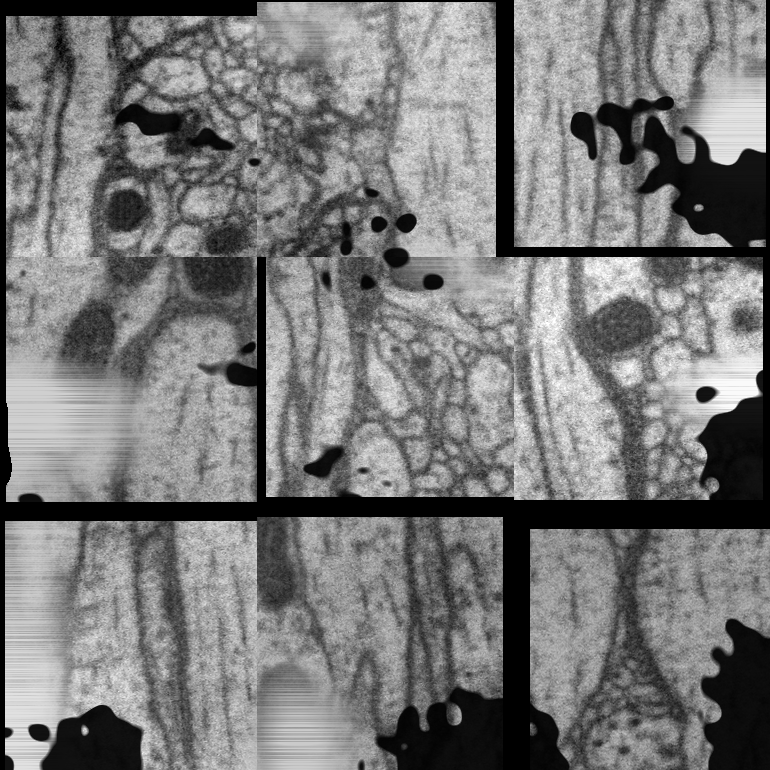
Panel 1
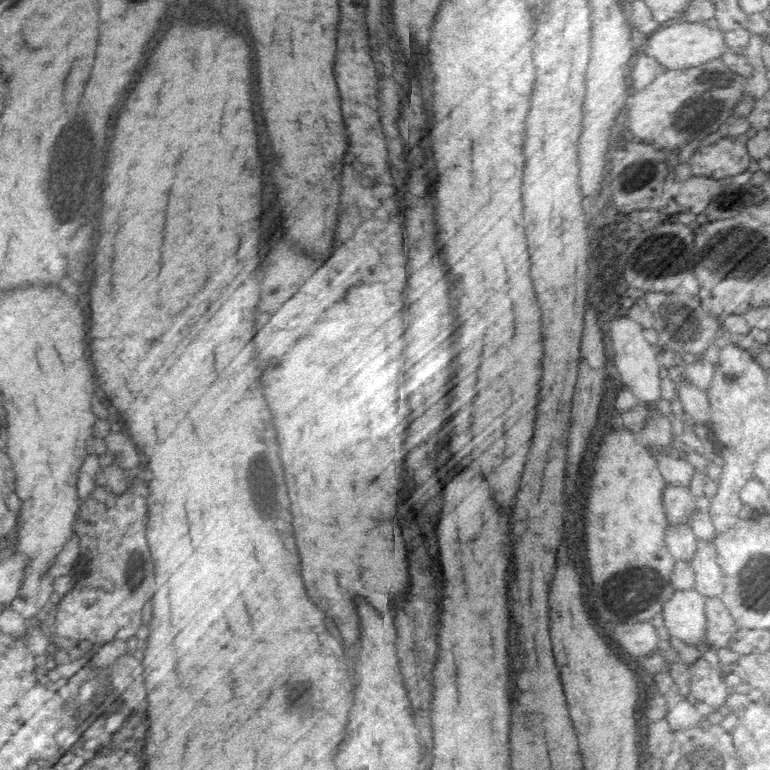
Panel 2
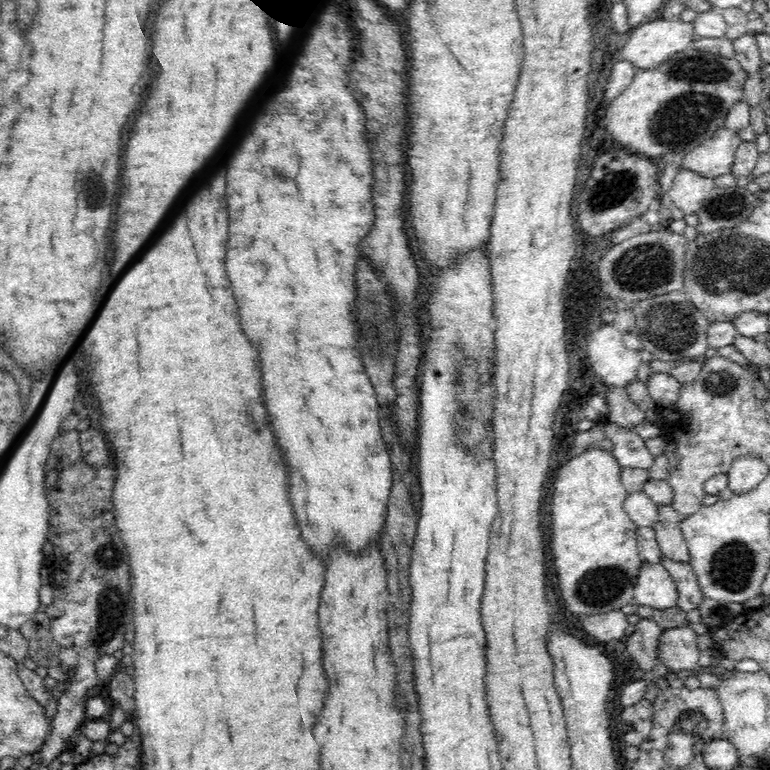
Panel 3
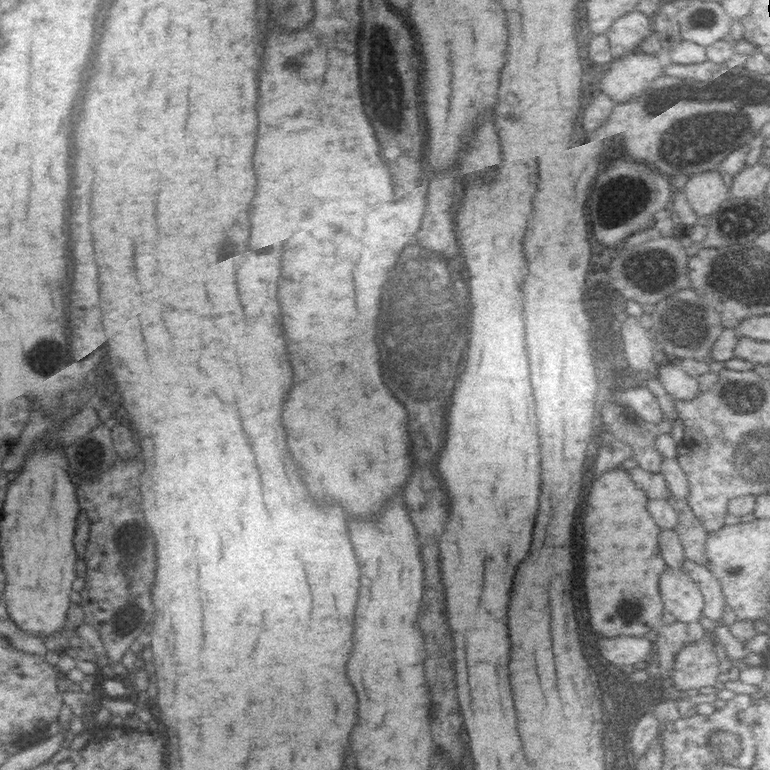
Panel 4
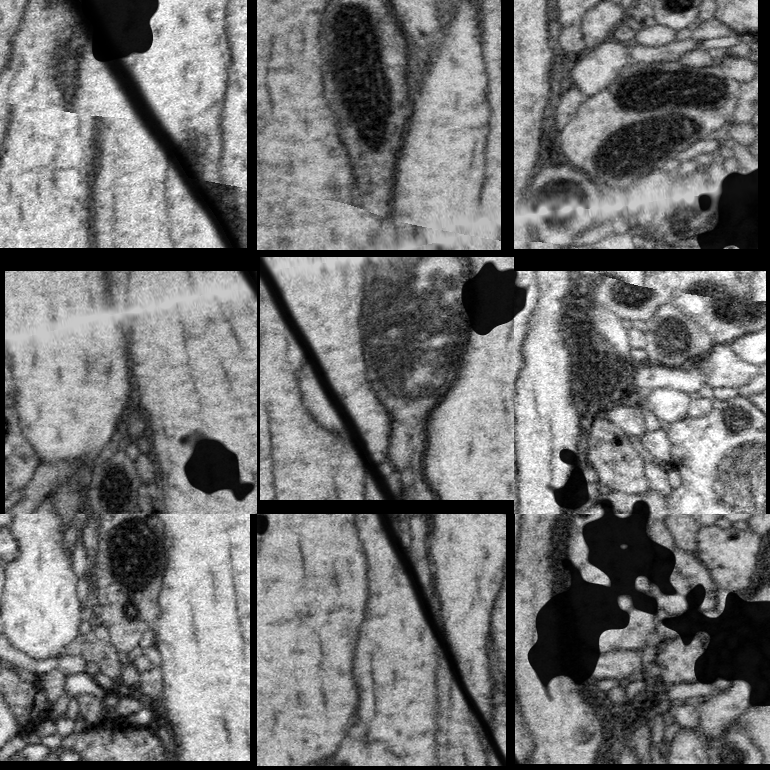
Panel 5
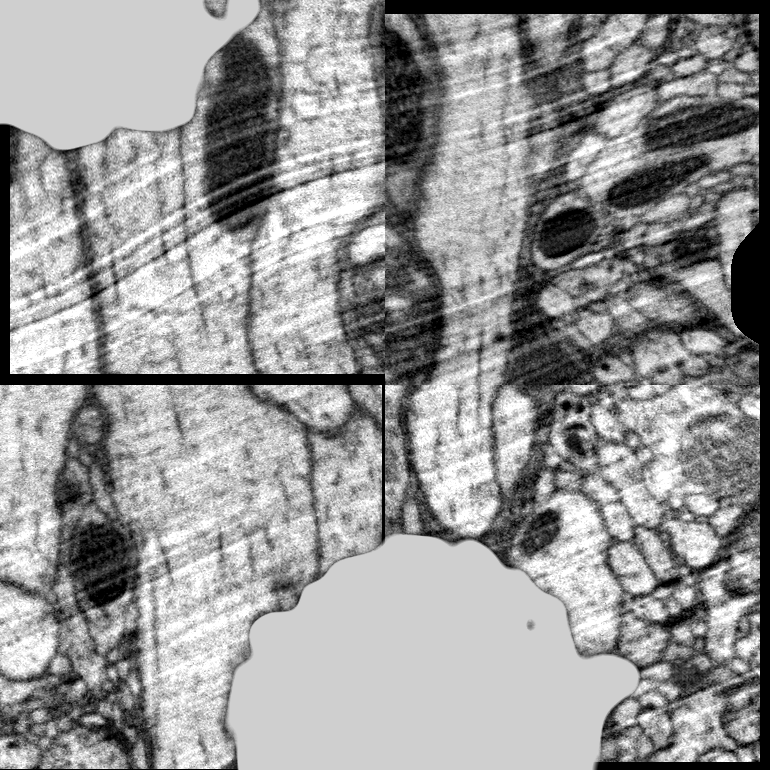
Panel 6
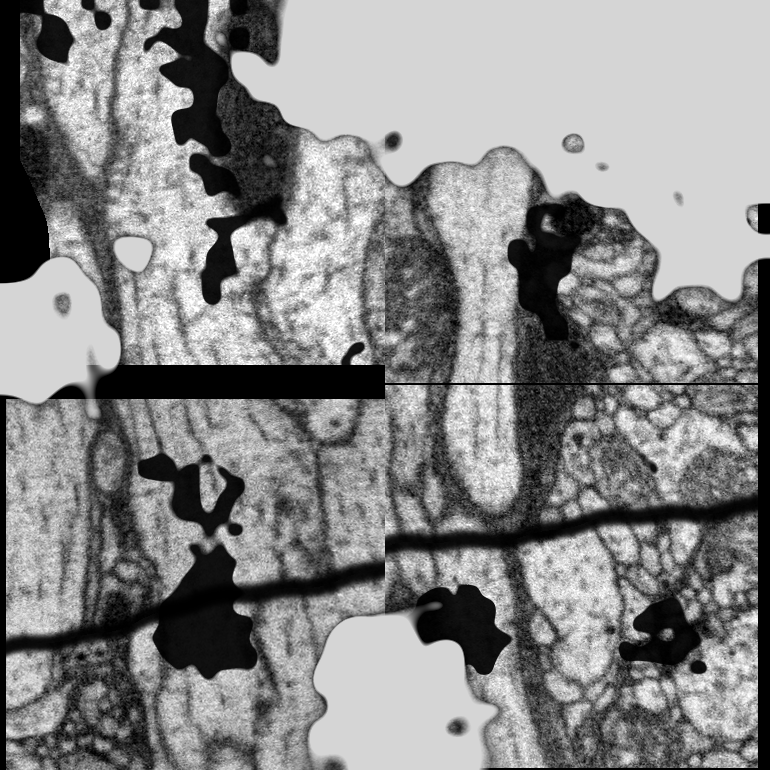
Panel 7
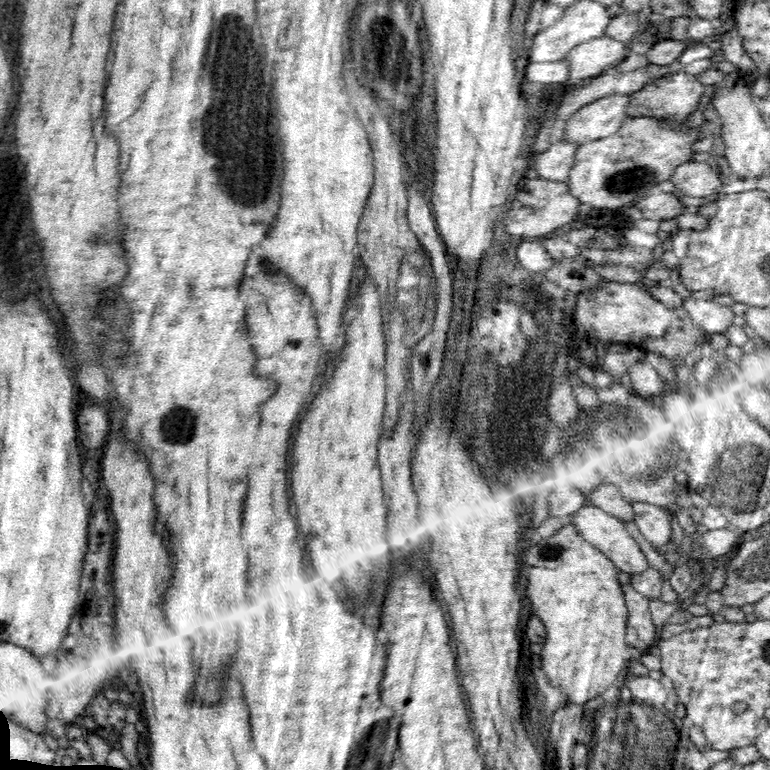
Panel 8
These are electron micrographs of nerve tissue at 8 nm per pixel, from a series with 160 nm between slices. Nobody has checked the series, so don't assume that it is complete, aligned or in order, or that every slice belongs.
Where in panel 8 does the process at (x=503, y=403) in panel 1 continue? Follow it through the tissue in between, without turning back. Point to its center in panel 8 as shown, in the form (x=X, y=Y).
(x=752, y=477)

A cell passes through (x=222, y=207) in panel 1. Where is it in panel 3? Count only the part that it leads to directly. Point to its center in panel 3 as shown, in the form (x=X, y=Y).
(x=713, y=159)

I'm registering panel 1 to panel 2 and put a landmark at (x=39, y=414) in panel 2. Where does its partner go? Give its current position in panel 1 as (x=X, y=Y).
(x=557, y=665)

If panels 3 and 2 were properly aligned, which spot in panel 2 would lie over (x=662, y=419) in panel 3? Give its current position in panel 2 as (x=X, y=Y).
(x=682, y=419)

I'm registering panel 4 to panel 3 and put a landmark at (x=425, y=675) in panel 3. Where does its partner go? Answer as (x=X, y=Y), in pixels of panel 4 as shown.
(x=455, y=686)

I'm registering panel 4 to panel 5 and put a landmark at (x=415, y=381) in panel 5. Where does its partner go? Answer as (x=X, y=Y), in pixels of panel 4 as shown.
(x=422, y=377)

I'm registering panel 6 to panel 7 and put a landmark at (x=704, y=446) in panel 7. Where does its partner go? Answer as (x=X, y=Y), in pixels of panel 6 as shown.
(x=696, y=414)

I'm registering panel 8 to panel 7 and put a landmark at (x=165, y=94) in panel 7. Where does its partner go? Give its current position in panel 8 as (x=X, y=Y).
(x=146, y=128)

